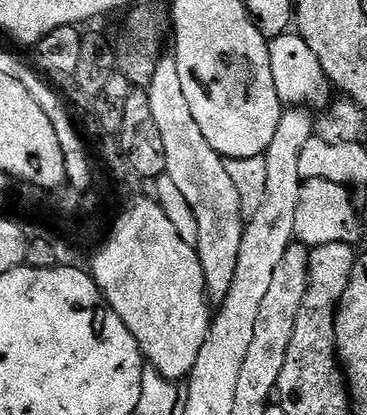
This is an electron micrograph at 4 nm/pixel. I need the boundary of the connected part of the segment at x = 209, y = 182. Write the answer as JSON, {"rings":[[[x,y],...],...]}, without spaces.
{"rings":[[[161,55],[154,78],[148,83],[146,91],[154,122],[158,125],[158,134],[162,134],[162,146],[166,146],[166,174],[174,186],[182,190],[182,198],[186,198],[186,206],[190,206],[196,219],[194,247],[202,262],[204,291],[208,293],[209,301],[222,301],[230,290],[230,282],[234,282],[238,250],[242,246],[246,223],[244,215],[240,213],[238,190],[234,190],[230,174],[226,174],[225,157],[212,149],[210,142],[206,142],[202,130],[198,130],[198,122],[194,122],[194,114],[190,114],[190,106],[178,78],[175,55]]]}

